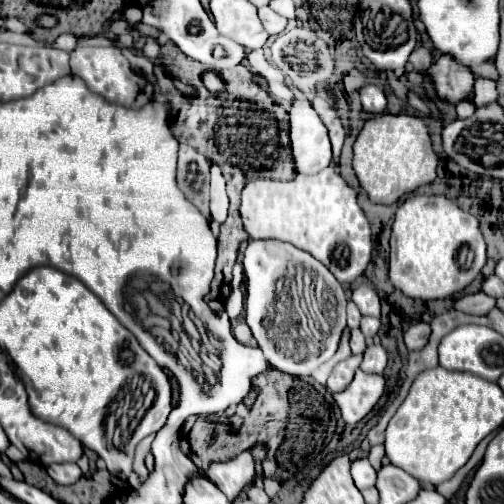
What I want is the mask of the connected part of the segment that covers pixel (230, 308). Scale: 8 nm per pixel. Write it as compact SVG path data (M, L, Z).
M235 287L235 289L231 291L227 303L225 303L225 309L227 309L227 313L229 313L231 319L235 319L235 317L243 311L241 305L243 305L243 293L241 293L241 287Z

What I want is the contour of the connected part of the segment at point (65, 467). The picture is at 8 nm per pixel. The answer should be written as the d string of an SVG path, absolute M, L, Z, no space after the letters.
M57 463L57 465L49 465L47 473L51 475L53 481L61 485L71 485L82 477L82 472L75 463Z

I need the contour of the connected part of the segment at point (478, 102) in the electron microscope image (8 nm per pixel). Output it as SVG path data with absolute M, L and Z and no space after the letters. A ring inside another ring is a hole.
M479 77L475 81L475 95L473 95L473 103L475 107L485 107L489 103L493 103L497 99L497 89L495 83L491 79L483 79Z

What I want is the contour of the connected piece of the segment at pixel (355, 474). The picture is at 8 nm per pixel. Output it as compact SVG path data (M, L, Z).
M355 459L351 463L351 477L355 481L355 487L359 491L363 491L363 489L375 486L377 472L371 467L371 463L367 459Z

